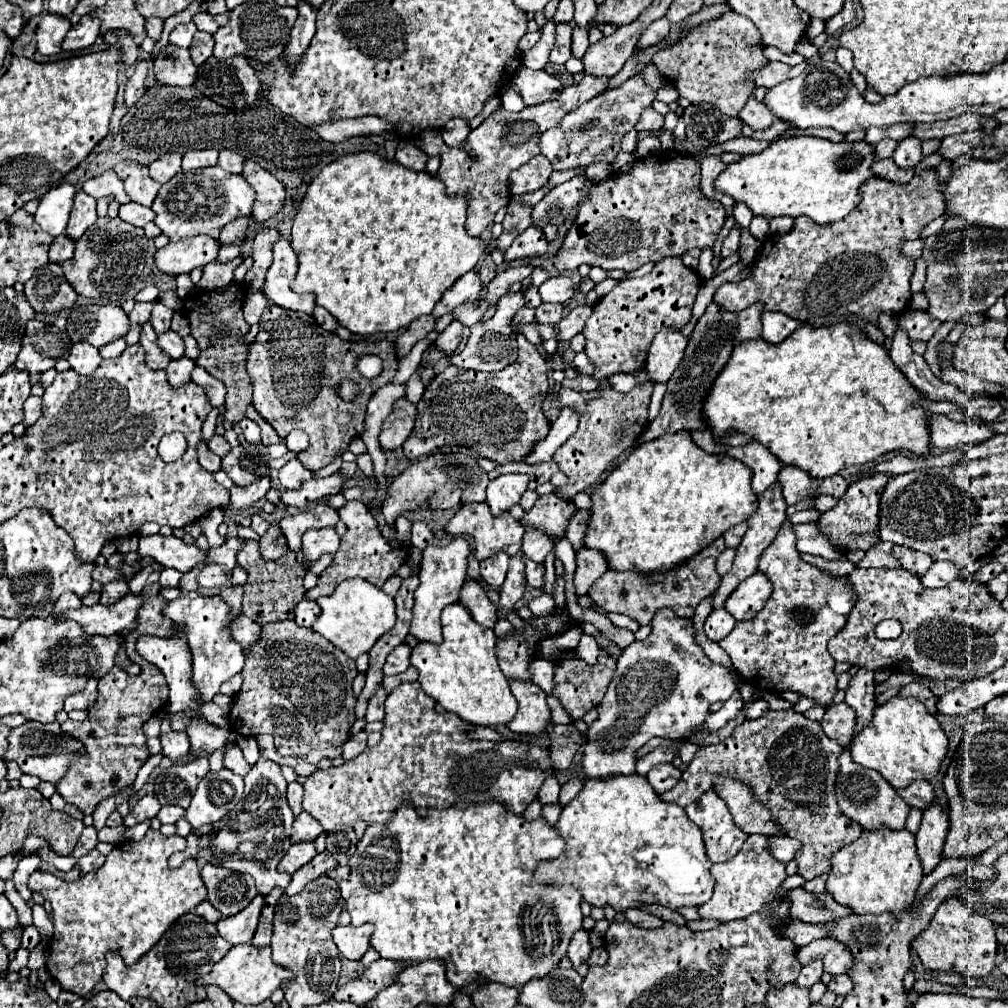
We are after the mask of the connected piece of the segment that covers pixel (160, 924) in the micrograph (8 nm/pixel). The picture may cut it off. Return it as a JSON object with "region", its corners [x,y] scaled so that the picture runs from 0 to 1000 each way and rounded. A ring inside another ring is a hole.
{"region":[[[148,823],[140,835],[118,835],[106,849],[106,855],[94,863],[84,867],[76,875],[63,875],[55,871],[53,867],[47,865],[33,865],[29,871],[29,881],[33,885],[43,887],[45,893],[51,895],[53,899],[53,917],[55,917],[55,927],[49,935],[49,952],[47,952],[47,962],[51,970],[55,970],[64,984],[72,984],[80,990],[86,990],[94,976],[100,974],[102,962],[106,958],[104,946],[106,944],[118,944],[122,954],[126,958],[136,956],[140,948],[144,948],[164,927],[164,923],[178,913],[180,907],[189,905],[195,897],[205,893],[205,881],[199,873],[197,859],[193,853],[184,853],[178,861],[168,861],[166,853],[174,845],[182,845],[186,839],[186,833],[172,827],[172,829],[162,829],[158,823]]]}

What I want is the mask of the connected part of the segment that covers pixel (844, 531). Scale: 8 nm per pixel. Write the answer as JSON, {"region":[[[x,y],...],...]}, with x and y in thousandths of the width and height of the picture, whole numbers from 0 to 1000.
{"region":[[[870,470],[870,472],[862,472],[862,474],[856,474],[848,480],[844,480],[838,494],[834,494],[826,506],[814,510],[814,514],[813,514],[814,528],[826,540],[836,540],[842,546],[846,546],[846,544],[860,546],[862,542],[872,538],[872,532],[870,532],[872,496],[874,496],[874,488],[878,486],[878,480],[882,474],[884,474],[882,470]]]}

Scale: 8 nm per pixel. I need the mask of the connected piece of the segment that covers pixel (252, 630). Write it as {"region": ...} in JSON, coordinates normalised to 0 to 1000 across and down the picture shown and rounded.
{"region":[[[243,609],[235,611],[235,615],[229,618],[229,631],[241,641],[243,649],[247,649],[247,643],[257,635],[257,629],[259,621],[255,621],[255,617]]]}

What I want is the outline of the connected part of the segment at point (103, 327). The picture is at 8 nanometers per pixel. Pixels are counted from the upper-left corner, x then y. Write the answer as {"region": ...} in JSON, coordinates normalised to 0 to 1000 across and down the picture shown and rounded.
{"region":[[[76,304],[68,308],[66,331],[72,339],[88,339],[94,345],[122,335],[128,329],[128,315],[118,304]]]}

